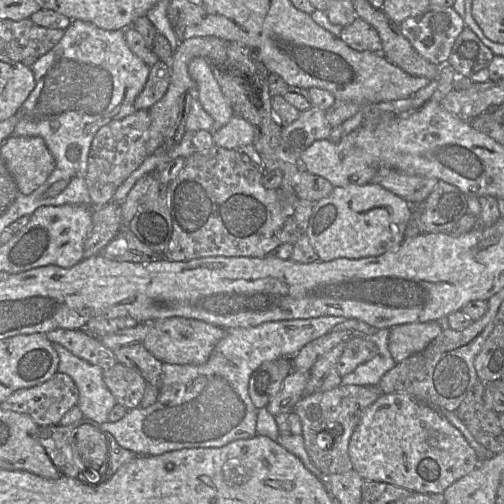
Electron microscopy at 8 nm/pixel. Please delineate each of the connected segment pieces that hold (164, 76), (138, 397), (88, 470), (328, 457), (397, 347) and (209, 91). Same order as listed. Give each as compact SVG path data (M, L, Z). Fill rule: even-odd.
M158 61L151 66L147 82L135 100L135 108L150 110L167 92L170 79L170 62Z
M117 363L103 375L104 383L117 404L127 410L139 407L148 384L136 370Z
M76 423L68 426L40 427L39 442L47 455L62 475L76 479L90 487L96 487L106 482L109 449L105 438L105 431L98 426L84 424L76 428Z
M338 386L328 391L304 395L292 412L299 416L306 451L324 477L353 469L349 458L350 438L362 413L382 394L377 386Z
M438 322L408 323L390 328L388 350L400 363L409 356L424 350L441 332Z
M196 57L190 61L188 70L196 84L196 97L214 119L214 129L226 125L234 112L214 75L214 67L207 59Z

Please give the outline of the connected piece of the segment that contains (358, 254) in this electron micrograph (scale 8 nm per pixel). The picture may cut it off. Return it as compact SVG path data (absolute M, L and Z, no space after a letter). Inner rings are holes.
M375 182L336 187L329 196L314 204L306 235L323 262L379 256L396 250L405 240L412 207Z

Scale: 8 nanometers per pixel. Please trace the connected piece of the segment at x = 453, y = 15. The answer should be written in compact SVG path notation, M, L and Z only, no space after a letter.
M430 4L422 13L399 24L402 34L426 60L443 66L447 64L453 45L465 28L453 7Z

